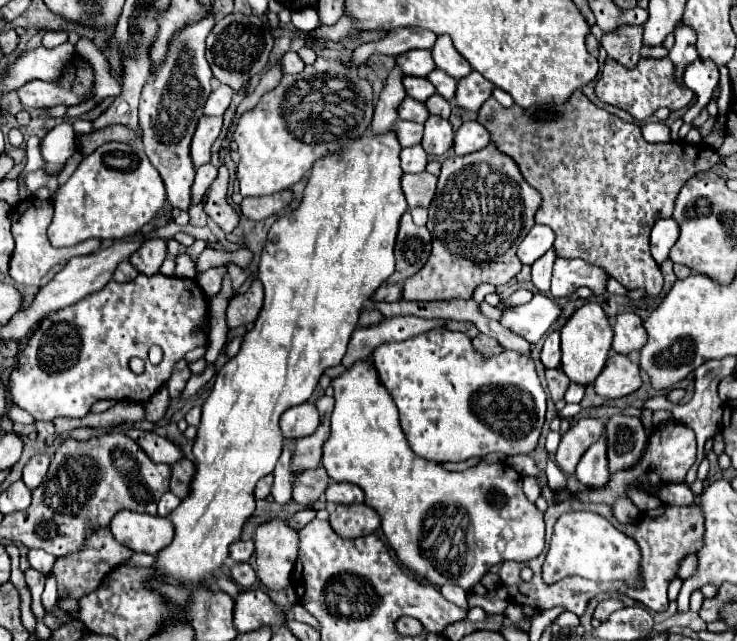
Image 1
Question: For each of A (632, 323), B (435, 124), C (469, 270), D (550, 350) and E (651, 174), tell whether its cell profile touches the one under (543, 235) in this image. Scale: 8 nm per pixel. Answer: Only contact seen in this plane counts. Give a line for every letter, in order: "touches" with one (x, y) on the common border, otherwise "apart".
A: apart
B: apart
C: touches (518, 245)
D: apart
E: touches (551, 229)

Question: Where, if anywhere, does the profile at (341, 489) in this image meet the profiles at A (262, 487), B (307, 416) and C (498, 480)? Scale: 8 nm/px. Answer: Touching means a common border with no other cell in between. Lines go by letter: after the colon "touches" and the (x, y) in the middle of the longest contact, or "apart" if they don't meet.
A: apart
B: apart
C: touches (354, 484)

